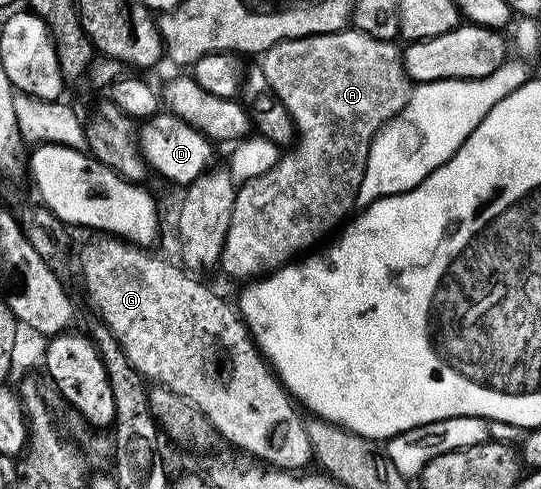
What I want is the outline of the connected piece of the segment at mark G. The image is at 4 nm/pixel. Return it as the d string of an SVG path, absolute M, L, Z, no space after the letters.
M104 235L99 239L101 239L99 243L90 243L80 251L80 265L82 267L84 287L88 299L93 306L91 307L93 312L99 315L104 324L107 325L118 342L120 349L135 370L138 371L138 374L142 376L143 380L159 387L167 387L172 393L187 399L214 426L214 430L218 432L223 440L227 439L232 446L239 447L240 450L247 451L250 455L255 455L253 457L255 460L271 467L280 467L284 471L295 473L309 468L306 466L311 465L314 454L312 453L312 445L308 441L304 419L298 416L299 408L292 402L286 388L278 382L278 377L274 374L270 364L262 358L258 348L255 347L253 338L250 332L247 331L246 325L242 322L237 310L231 304L229 307L212 288L205 287L202 283L197 283L194 280L197 278L193 274L187 273L181 266L175 265L173 267L168 260L161 259L158 255L149 255L146 252L149 250L143 249L141 246L135 245L121 237Z

